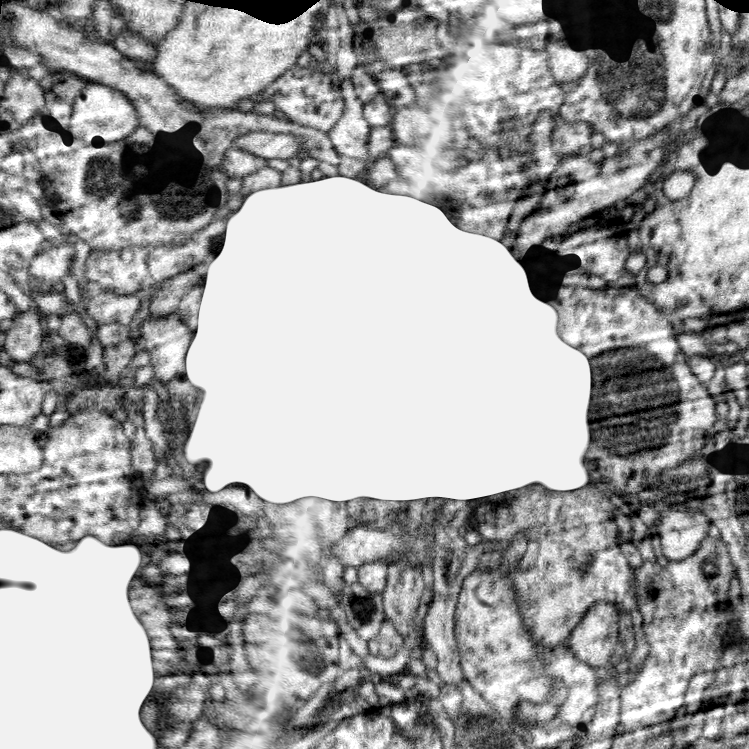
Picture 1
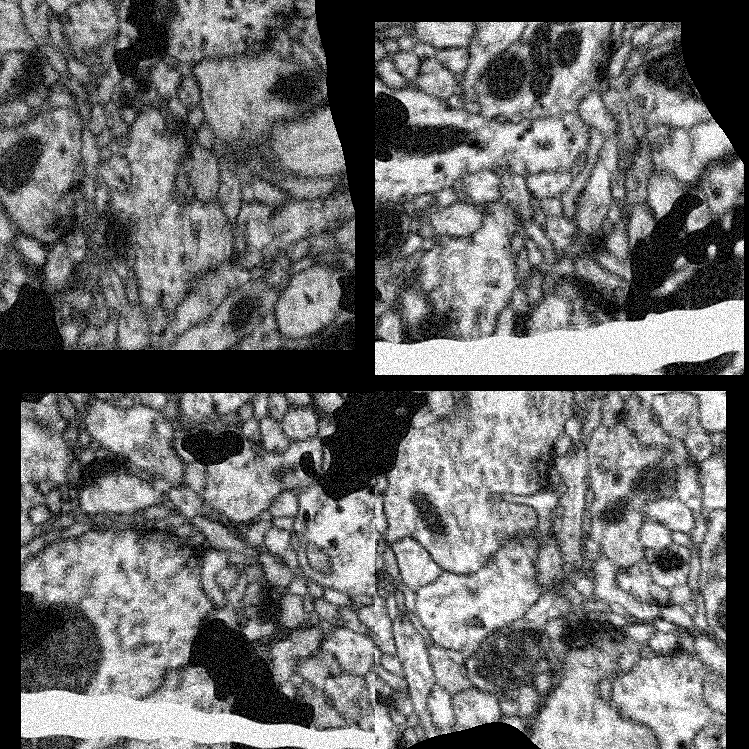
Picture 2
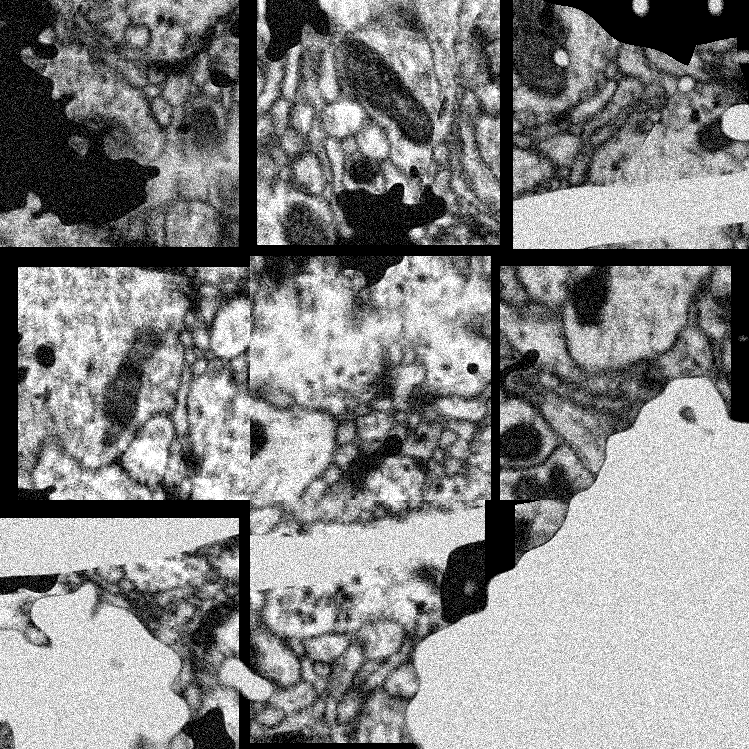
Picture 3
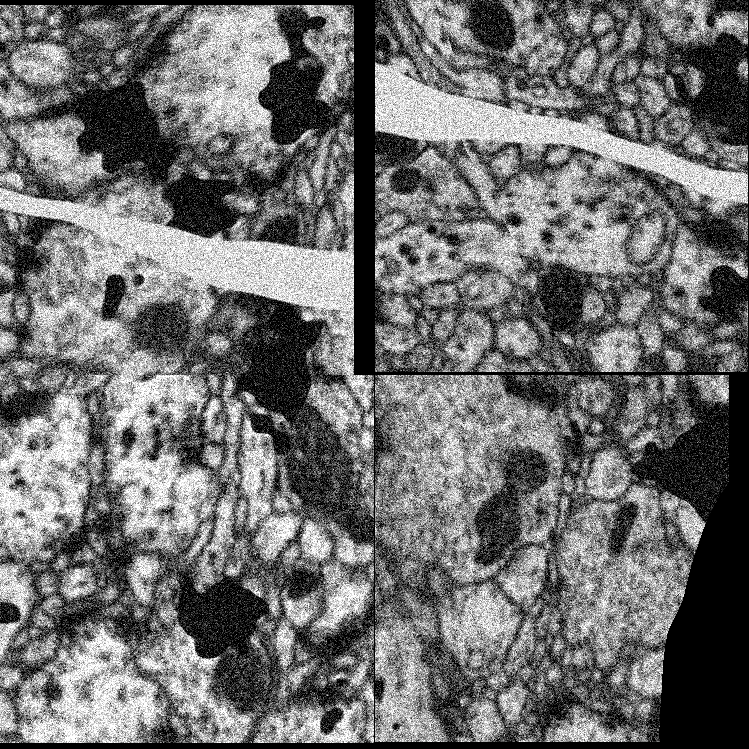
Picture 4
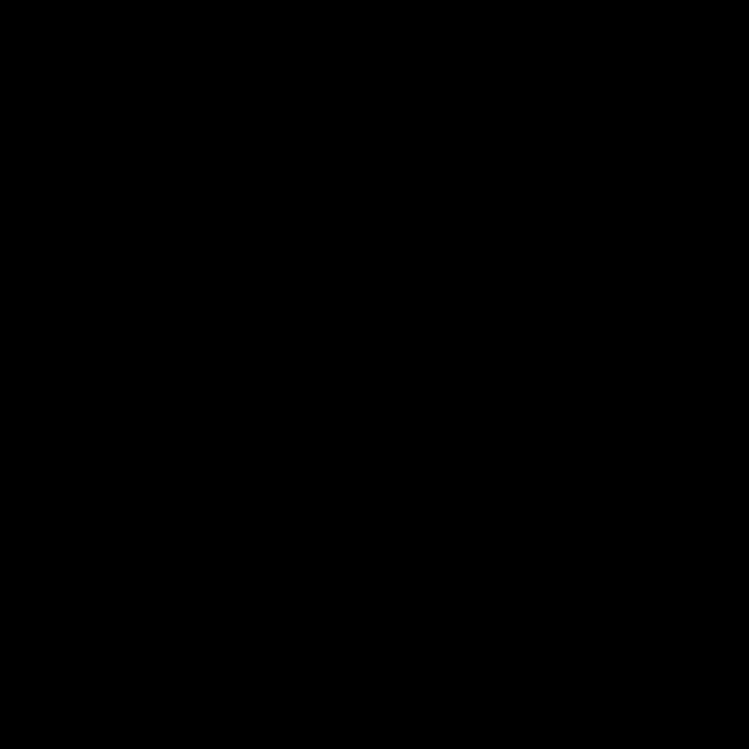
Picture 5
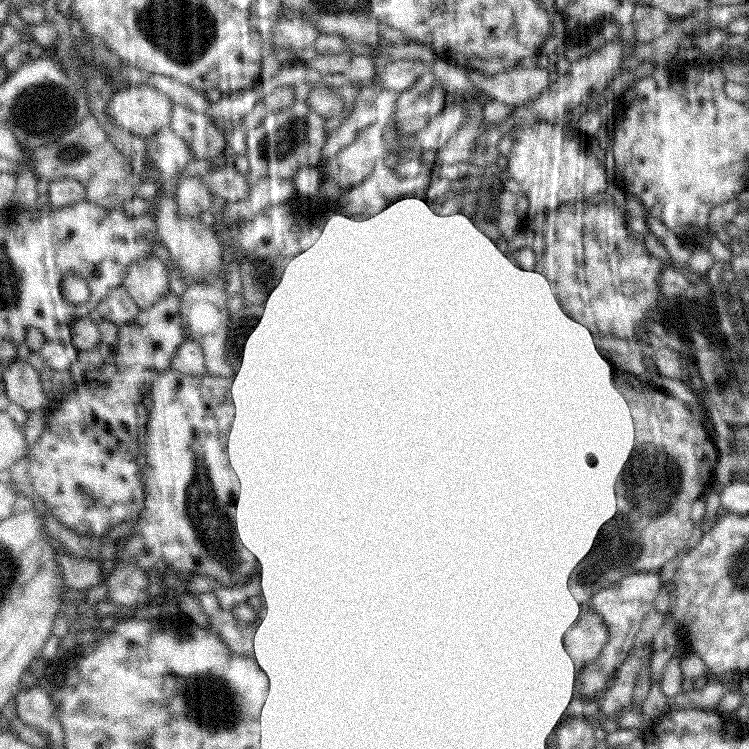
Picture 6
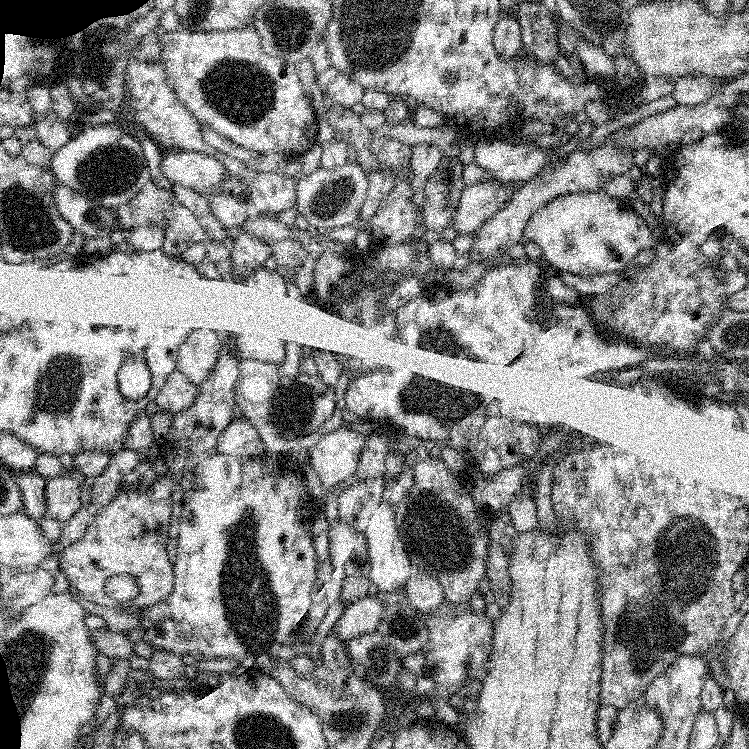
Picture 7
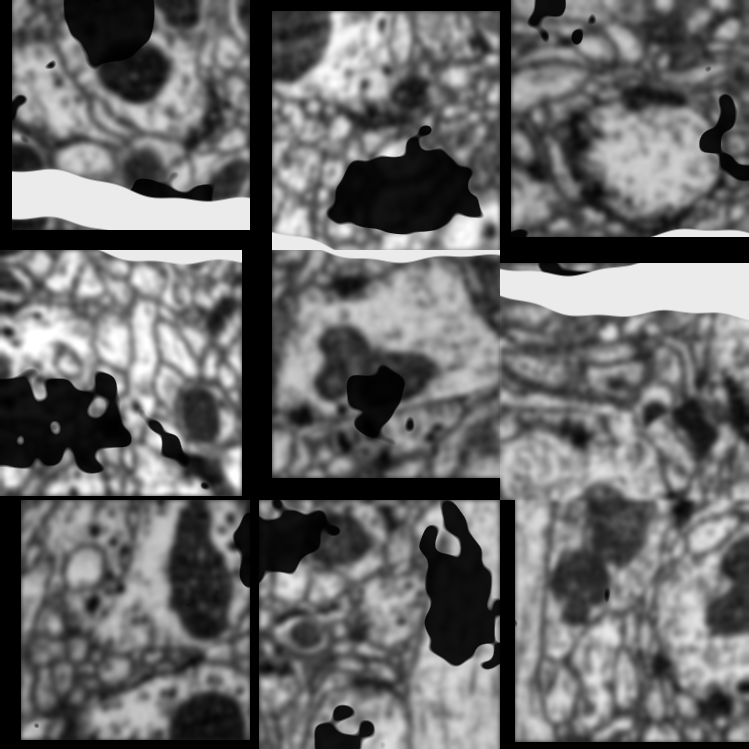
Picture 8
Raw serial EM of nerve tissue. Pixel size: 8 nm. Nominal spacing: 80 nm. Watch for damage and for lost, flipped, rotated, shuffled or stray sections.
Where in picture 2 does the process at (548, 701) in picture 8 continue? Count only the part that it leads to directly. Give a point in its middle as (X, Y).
(461, 606)

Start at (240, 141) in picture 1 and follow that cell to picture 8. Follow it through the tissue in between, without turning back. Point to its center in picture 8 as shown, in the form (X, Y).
(85, 158)

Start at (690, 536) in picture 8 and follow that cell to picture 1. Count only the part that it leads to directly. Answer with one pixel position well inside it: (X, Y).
(679, 534)

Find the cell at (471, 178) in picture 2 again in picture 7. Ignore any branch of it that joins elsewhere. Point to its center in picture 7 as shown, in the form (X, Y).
(199, 354)

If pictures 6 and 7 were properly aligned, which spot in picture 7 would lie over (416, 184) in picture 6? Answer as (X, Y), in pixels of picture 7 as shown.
(452, 276)

